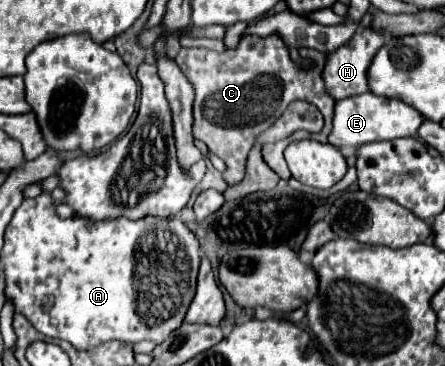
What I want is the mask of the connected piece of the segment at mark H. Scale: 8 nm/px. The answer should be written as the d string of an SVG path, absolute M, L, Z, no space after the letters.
M364 28L354 34L350 44L344 44L336 52L328 54L328 62L324 68L324 82L326 82L328 94L334 100L344 100L344 98L370 90L368 88L368 68L372 64L372 58L376 56L376 52L382 48L382 44L384 44L384 36L380 32L374 32L372 28Z

